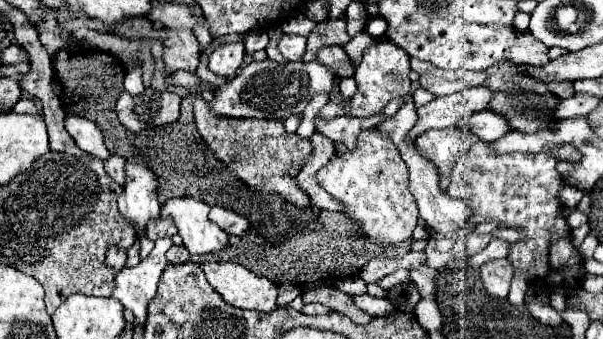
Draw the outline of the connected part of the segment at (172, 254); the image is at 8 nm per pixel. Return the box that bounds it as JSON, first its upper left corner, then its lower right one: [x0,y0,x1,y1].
[165,244,191,264]

